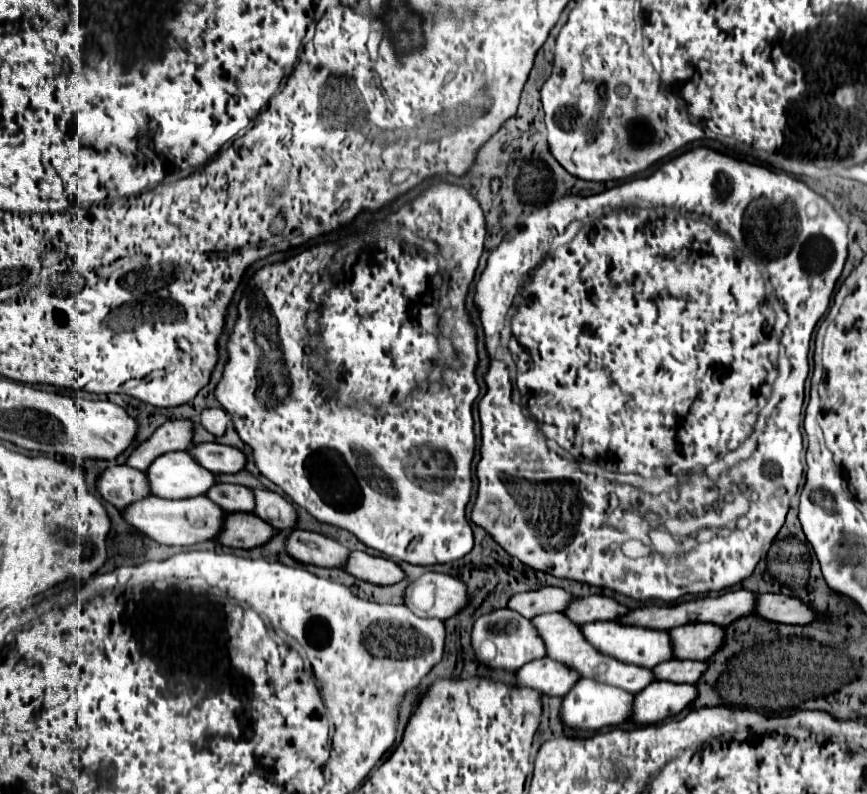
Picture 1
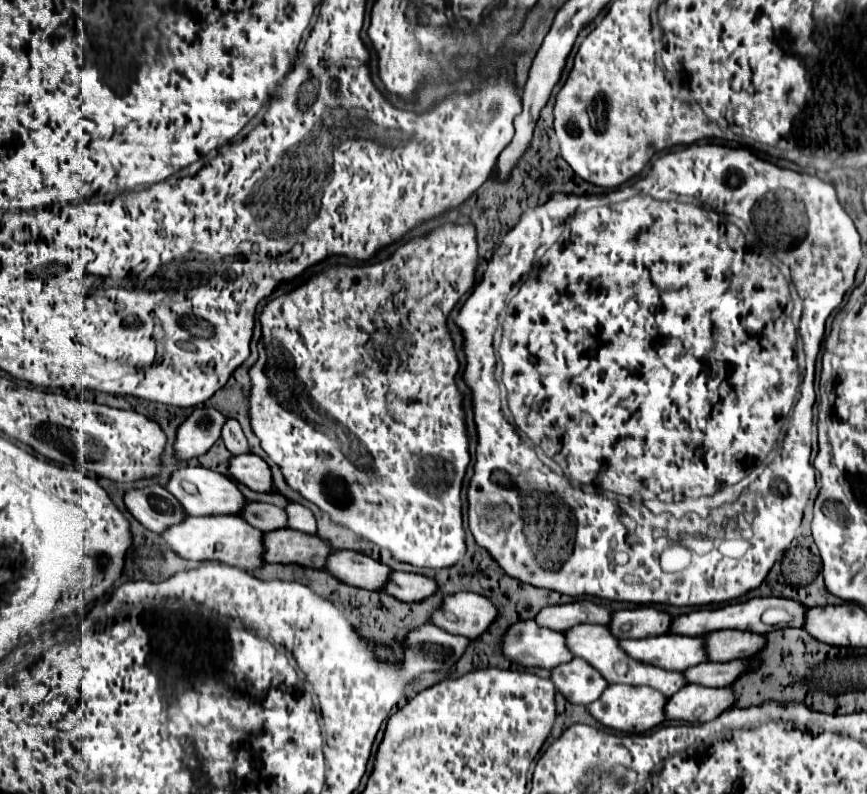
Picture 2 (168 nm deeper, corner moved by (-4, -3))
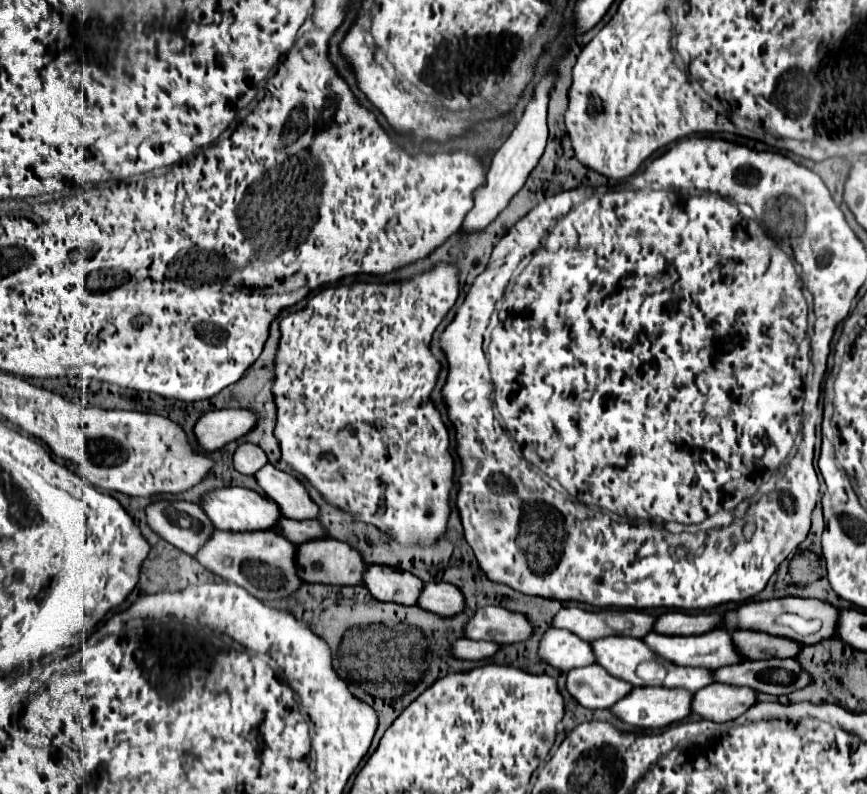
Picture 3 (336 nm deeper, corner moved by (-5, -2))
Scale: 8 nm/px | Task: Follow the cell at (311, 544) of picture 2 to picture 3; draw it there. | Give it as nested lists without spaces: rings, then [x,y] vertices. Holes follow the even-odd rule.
[[[324,538],[298,546],[298,576],[304,582],[328,584],[328,586],[358,586],[362,584],[364,570],[366,570],[366,562],[358,554],[358,550],[346,546],[346,542]]]

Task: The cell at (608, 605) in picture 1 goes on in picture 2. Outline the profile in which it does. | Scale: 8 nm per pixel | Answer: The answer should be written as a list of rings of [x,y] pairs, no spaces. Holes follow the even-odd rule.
[[[637,607],[611,613],[607,627],[617,639],[637,639],[667,633],[669,625],[671,617],[667,613],[661,613],[653,607]]]

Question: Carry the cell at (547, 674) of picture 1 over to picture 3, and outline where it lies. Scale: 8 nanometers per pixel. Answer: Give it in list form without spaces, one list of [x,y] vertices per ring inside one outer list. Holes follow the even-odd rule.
[[[600,664],[574,668],[568,672],[568,692],[584,708],[610,708],[614,702],[622,700],[634,686],[622,682],[610,674]]]

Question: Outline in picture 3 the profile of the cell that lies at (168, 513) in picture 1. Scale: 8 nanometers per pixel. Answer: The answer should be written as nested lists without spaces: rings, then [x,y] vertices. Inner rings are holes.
[[[214,530],[210,542],[196,554],[196,560],[212,574],[242,586],[262,602],[288,598],[302,586],[302,580],[296,574],[296,546],[272,530],[240,534]]]

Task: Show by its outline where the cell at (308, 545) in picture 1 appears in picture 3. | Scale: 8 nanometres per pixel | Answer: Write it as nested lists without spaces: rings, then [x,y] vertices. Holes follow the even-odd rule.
[[[372,564],[364,572],[364,586],[380,602],[398,602],[404,606],[416,606],[424,582],[420,578],[414,578],[410,572]]]

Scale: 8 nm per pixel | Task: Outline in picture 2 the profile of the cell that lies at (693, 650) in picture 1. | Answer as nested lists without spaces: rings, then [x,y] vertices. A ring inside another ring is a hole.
[[[713,631],[703,635],[705,653],[709,661],[733,661],[733,659],[749,659],[763,645],[765,637],[749,631]]]

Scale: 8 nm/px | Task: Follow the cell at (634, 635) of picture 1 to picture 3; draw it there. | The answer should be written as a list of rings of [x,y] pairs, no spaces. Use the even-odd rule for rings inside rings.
[[[712,630],[700,636],[666,636],[658,632],[650,632],[644,642],[648,644],[650,650],[660,654],[662,658],[678,664],[678,666],[702,666],[710,670],[718,670],[718,666],[732,666],[744,660],[744,656],[736,650],[730,632],[726,630]]]

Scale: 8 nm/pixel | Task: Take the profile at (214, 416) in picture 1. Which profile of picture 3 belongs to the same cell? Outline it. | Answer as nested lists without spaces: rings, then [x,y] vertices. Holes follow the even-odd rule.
[[[240,444],[238,450],[234,452],[234,468],[240,472],[240,474],[246,474],[246,476],[254,476],[262,466],[268,464],[268,458],[266,458],[266,452],[256,446],[256,444]]]

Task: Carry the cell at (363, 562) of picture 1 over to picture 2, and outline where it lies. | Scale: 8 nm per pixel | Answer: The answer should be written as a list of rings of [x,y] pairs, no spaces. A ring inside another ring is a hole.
[[[391,571],[389,581],[381,591],[393,595],[401,601],[421,601],[429,595],[433,595],[437,589],[437,583],[425,575],[417,573],[403,573],[403,571]]]

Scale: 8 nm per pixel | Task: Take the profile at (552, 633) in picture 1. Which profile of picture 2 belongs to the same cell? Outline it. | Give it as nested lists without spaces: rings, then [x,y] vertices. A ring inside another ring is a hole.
[[[581,623],[581,625],[575,625],[575,627],[569,627],[569,631],[563,631],[565,635],[565,641],[567,641],[567,647],[569,651],[573,653],[573,657],[579,657],[579,659],[585,659],[591,667],[595,667],[603,677],[605,681],[609,683],[623,683],[623,685],[633,685],[633,687],[639,687],[639,685],[647,685],[647,687],[653,687],[657,691],[661,691],[663,695],[671,697],[677,689],[681,689],[685,685],[685,679],[683,675],[677,671],[665,671],[661,667],[653,667],[653,665],[645,665],[645,663],[639,663],[635,659],[631,659],[627,653],[623,653],[617,645],[617,639],[609,633],[607,627],[603,625],[591,625],[591,623]]]

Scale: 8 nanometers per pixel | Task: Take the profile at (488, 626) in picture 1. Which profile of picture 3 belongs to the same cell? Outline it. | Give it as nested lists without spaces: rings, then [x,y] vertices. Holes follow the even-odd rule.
[[[550,628],[540,642],[540,656],[554,668],[568,672],[572,668],[596,664],[590,642],[584,642],[570,630]]]

